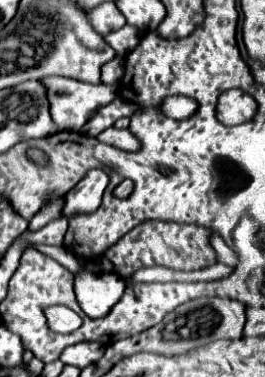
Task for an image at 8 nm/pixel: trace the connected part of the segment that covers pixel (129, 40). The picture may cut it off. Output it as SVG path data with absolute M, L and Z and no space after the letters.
M126 24L120 30L106 34L104 40L118 52L118 56L128 56L140 44L140 30Z

